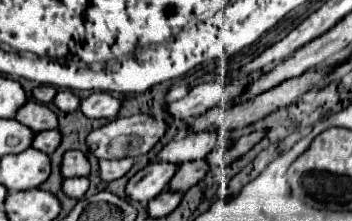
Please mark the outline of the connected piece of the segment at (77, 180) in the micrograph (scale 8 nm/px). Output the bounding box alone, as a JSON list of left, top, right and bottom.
[62,177,90,199]

